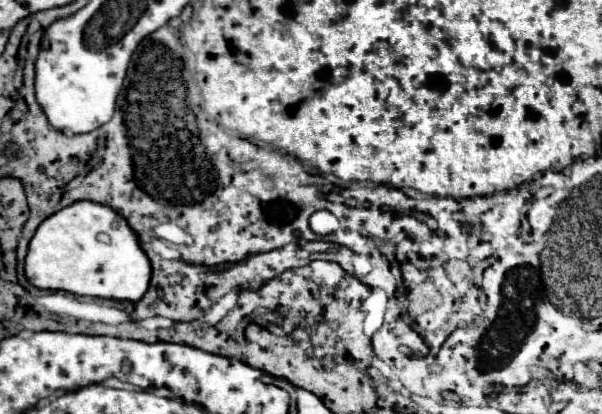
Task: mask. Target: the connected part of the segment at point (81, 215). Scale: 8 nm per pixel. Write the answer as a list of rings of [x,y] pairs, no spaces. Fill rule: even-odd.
[[[76,201],[76,205],[68,205],[68,209],[60,209],[46,223],[40,223],[24,265],[24,275],[34,287],[130,303],[138,303],[144,297],[150,271],[150,261],[124,217],[92,201]],[[100,233],[106,233],[110,241],[98,241]]]

